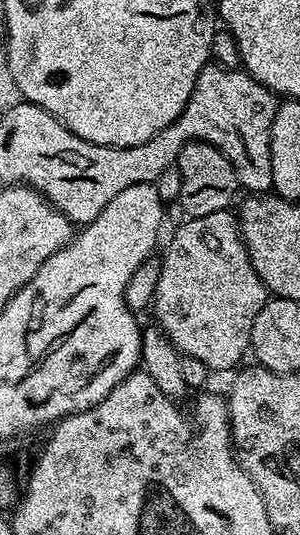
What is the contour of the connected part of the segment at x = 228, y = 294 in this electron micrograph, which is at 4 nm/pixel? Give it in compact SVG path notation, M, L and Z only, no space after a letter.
M231 209L222 212L210 212L210 216L198 216L197 218L188 218L177 228L172 234L172 239L168 242L168 247L164 250L164 260L159 261L160 275L158 276L157 290L154 299L154 309L156 308L156 318L159 329L164 331L164 335L174 344L174 348L179 350L183 356L194 356L194 360L202 360L202 364L208 366L209 371L216 370L232 370L235 371L241 365L244 354L249 353L252 341L250 340L250 332L254 324L254 316L258 316L258 312L262 312L262 308L268 302L270 297L268 289L262 284L262 280L258 276L258 272L254 270L254 264L248 255L248 248L244 244L244 237L240 235L240 223L237 215Z

